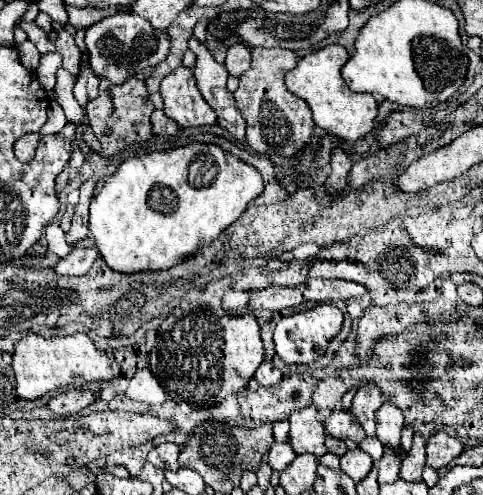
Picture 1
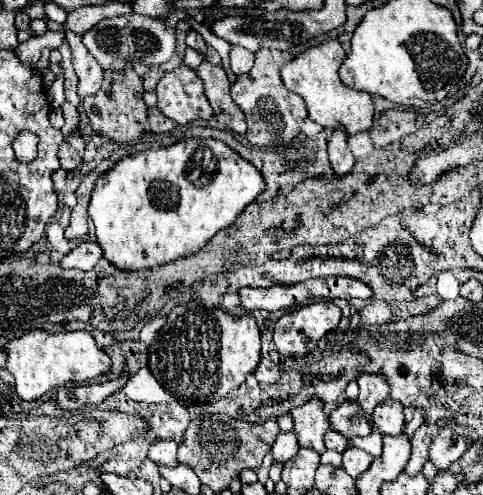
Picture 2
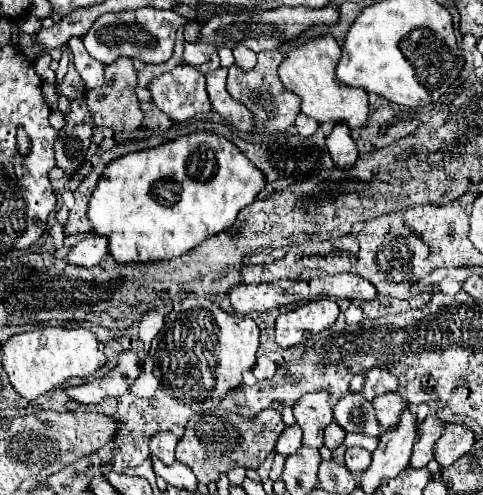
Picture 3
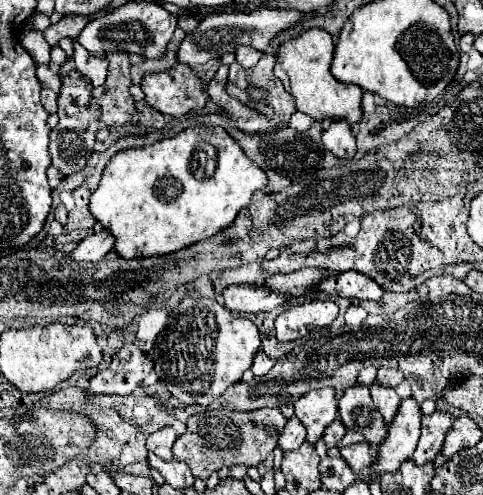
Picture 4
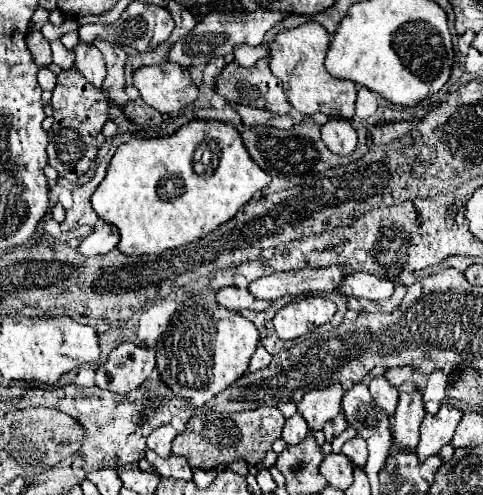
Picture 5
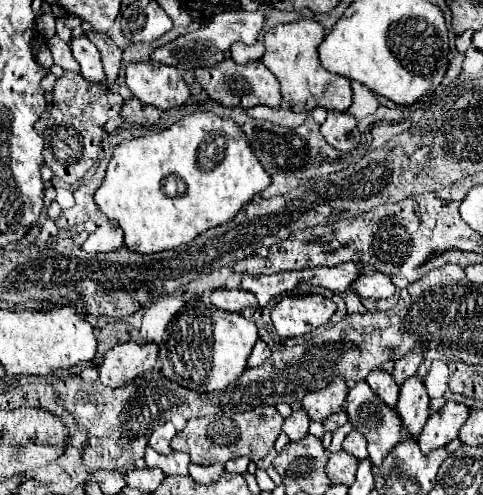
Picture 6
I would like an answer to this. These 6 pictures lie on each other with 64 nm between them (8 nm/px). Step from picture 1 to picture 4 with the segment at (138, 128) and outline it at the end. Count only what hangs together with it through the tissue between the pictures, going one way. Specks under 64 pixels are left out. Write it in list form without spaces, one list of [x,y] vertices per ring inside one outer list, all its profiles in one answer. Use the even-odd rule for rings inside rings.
[[[108,52],[108,78],[104,86],[94,90],[94,98],[102,108],[100,126],[120,126],[132,120],[134,100],[128,94],[130,86],[130,60],[126,52]]]

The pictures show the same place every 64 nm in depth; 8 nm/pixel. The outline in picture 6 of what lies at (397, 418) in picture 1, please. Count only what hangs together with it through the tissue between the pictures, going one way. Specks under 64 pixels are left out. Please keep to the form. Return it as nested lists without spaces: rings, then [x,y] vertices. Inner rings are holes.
[[[376,368],[372,370],[368,376],[366,376],[366,382],[368,386],[388,404],[388,406],[396,406],[396,400],[398,400],[398,384],[394,382],[392,374]]]

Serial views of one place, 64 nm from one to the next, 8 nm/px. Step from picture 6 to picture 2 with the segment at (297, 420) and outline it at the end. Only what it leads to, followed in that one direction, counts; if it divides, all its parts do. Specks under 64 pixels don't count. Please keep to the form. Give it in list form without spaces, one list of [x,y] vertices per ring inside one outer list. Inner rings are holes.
[[[280,432],[274,446],[272,446],[272,456],[278,462],[288,462],[296,452],[298,452],[298,444],[296,444],[296,432]]]

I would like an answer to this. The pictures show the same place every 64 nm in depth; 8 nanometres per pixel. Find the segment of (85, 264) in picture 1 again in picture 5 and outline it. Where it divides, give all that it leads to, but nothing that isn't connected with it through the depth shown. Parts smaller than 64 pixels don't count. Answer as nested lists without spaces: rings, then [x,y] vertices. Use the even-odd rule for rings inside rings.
[[[102,222],[94,228],[94,232],[90,236],[86,236],[82,240],[82,244],[78,246],[78,252],[84,256],[106,254],[116,248],[118,240],[120,240],[120,232],[116,232],[116,228],[112,228],[112,224]]]

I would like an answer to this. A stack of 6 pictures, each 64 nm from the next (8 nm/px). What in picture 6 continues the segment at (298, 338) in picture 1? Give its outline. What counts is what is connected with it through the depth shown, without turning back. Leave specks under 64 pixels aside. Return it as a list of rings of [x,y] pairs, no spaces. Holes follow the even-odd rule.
[[[288,294],[272,308],[270,318],[276,332],[282,338],[290,338],[322,326],[330,320],[334,310],[336,304],[320,294]]]

